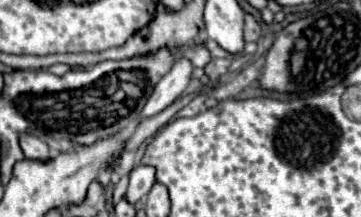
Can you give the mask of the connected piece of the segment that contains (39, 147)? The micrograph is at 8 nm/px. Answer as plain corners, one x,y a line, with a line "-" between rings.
24,133
24,137
20,137
20,147
28,159
48,159
50,157
48,145
34,135

